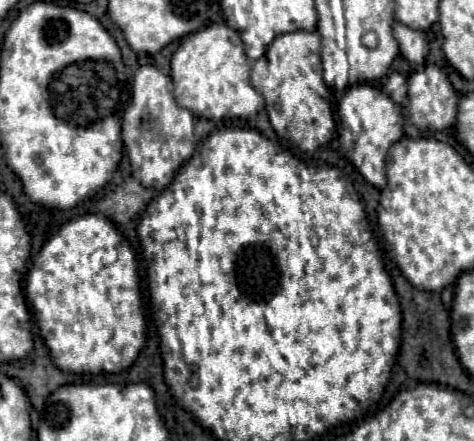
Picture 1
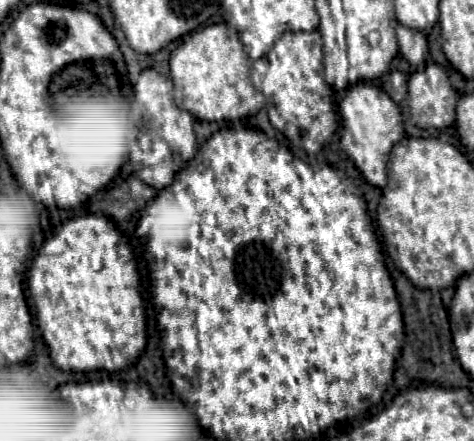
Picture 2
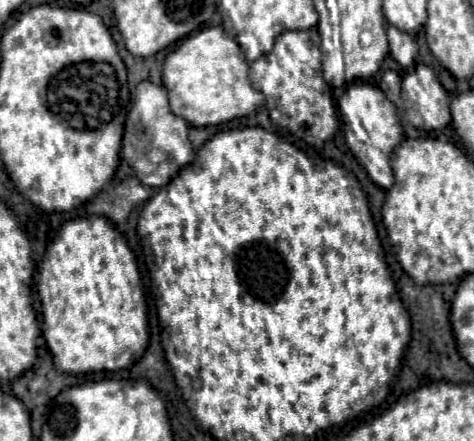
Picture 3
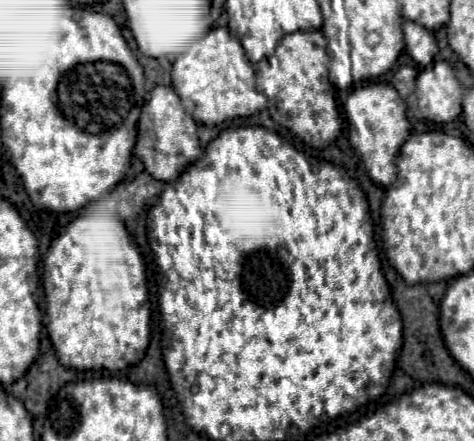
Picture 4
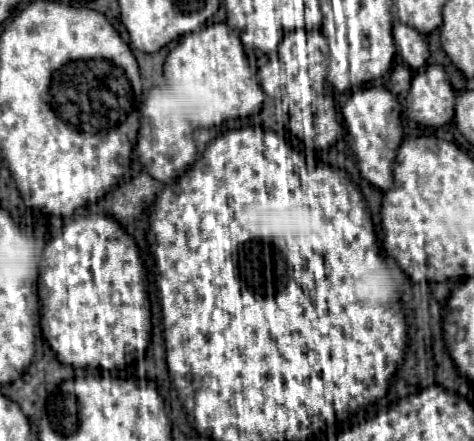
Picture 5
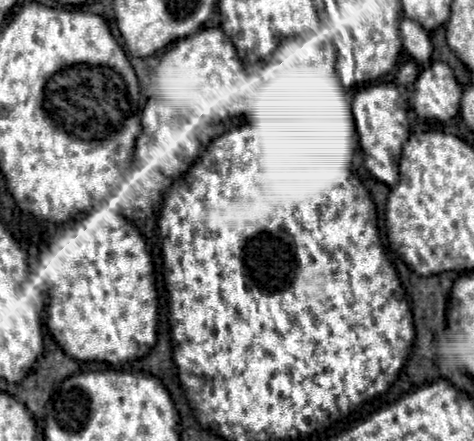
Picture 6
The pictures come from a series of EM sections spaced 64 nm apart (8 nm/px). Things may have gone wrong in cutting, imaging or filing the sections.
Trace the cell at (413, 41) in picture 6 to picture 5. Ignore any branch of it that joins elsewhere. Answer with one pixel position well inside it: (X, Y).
(412, 46)

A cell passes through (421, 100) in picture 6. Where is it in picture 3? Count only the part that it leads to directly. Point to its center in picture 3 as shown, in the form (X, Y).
(426, 102)

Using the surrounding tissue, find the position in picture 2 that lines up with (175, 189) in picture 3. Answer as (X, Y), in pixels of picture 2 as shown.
(180, 187)

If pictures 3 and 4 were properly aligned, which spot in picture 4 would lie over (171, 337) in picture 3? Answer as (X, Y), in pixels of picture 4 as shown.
(171, 343)

